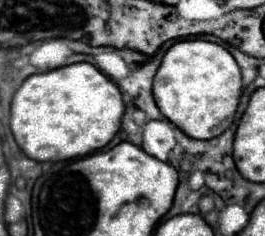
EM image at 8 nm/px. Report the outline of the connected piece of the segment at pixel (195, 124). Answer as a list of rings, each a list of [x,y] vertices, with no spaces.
[[[208,40],[176,42],[164,54],[154,78],[154,98],[160,112],[196,140],[212,140],[230,128],[240,94],[242,78],[234,56],[224,46]]]

